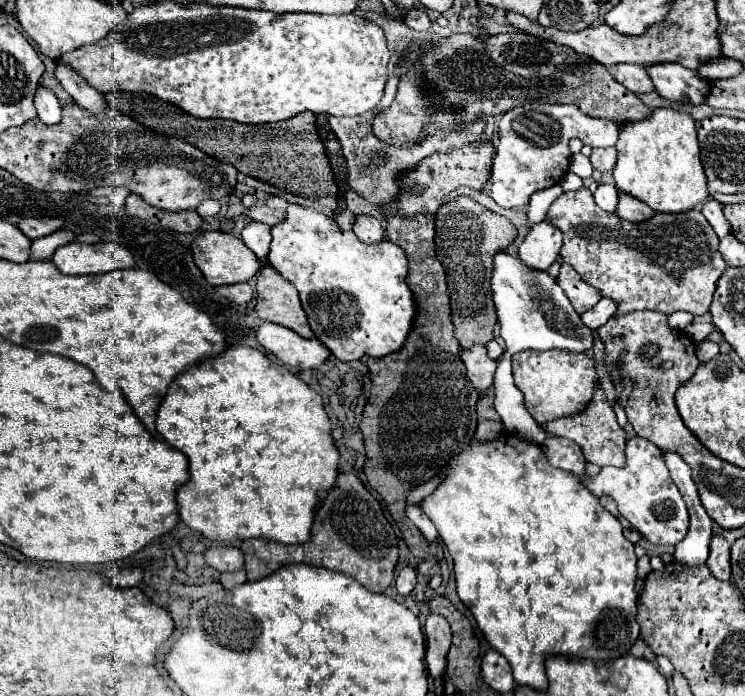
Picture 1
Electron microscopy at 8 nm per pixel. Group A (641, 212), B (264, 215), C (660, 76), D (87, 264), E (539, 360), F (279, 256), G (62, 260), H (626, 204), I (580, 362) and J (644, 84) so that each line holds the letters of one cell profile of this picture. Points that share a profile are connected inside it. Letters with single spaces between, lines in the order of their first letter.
A H
B
C
D G
E I
F
J

